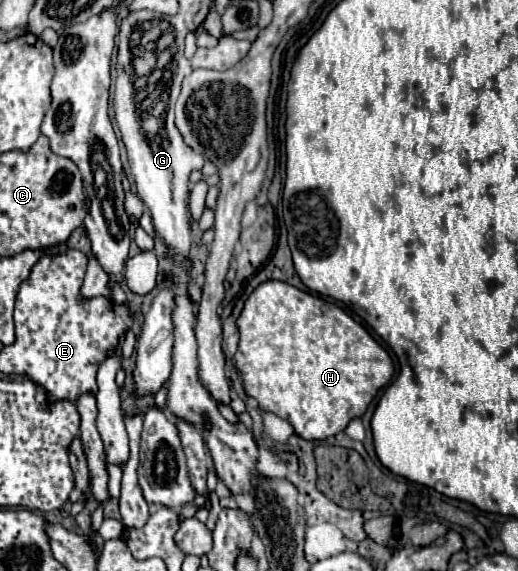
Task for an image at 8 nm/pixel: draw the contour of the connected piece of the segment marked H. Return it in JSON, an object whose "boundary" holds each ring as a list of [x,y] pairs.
{"boundary":[[[261,282],[245,300],[237,318],[239,352],[235,366],[241,372],[247,396],[255,398],[259,408],[287,420],[295,434],[305,440],[327,440],[347,428],[353,418],[363,416],[375,394],[389,384],[393,362],[383,346],[339,306],[303,292],[287,282]]]}

